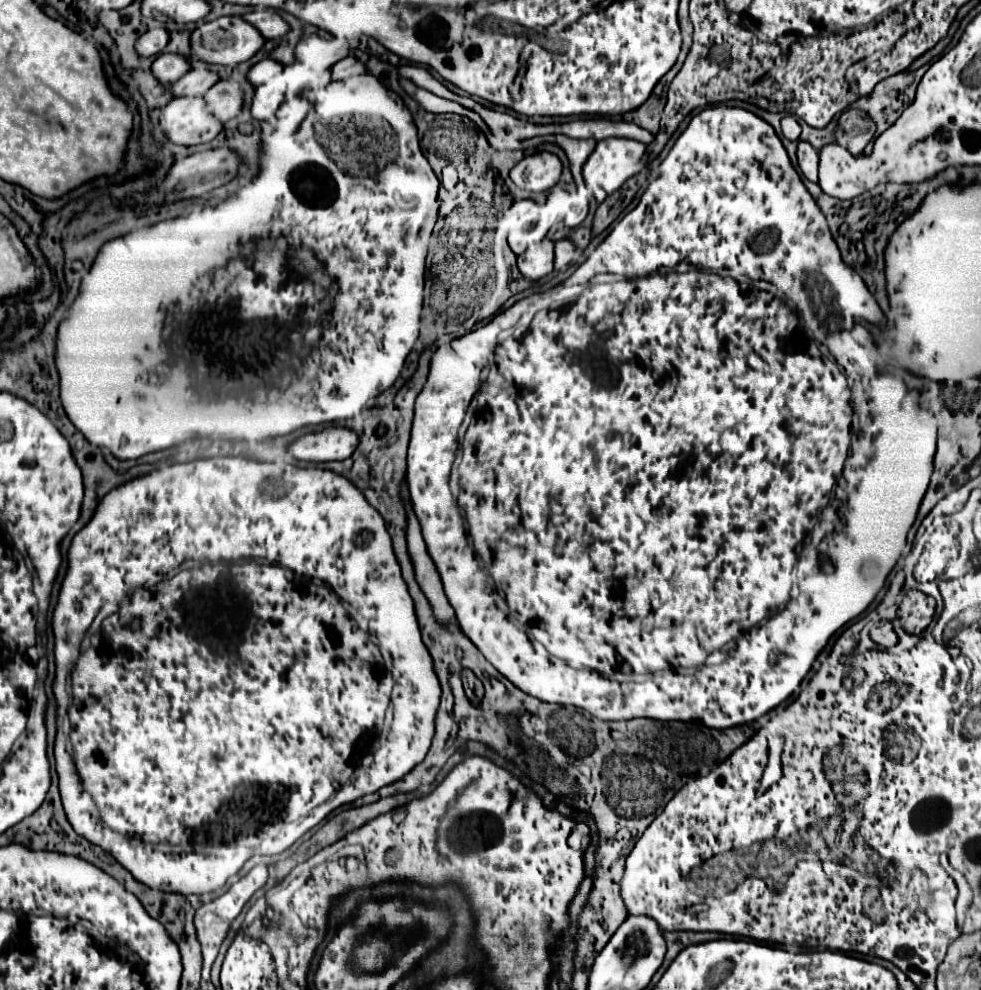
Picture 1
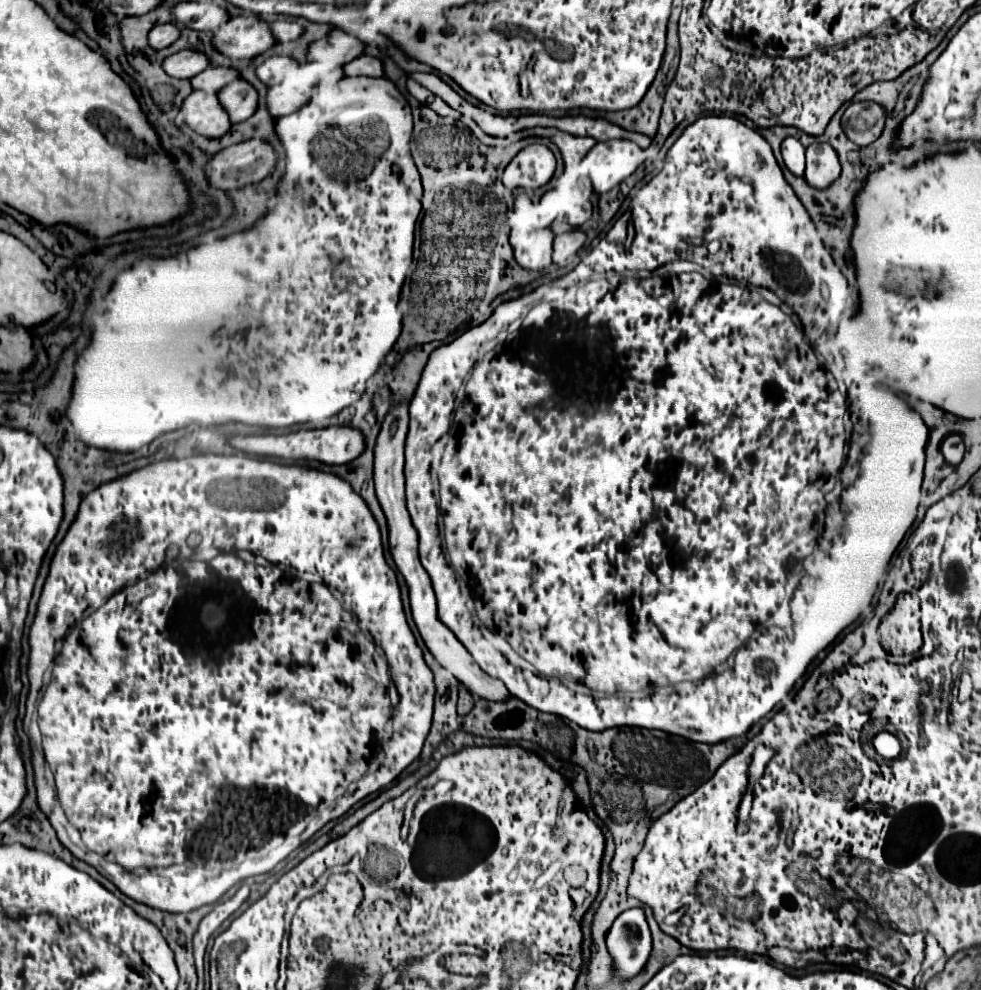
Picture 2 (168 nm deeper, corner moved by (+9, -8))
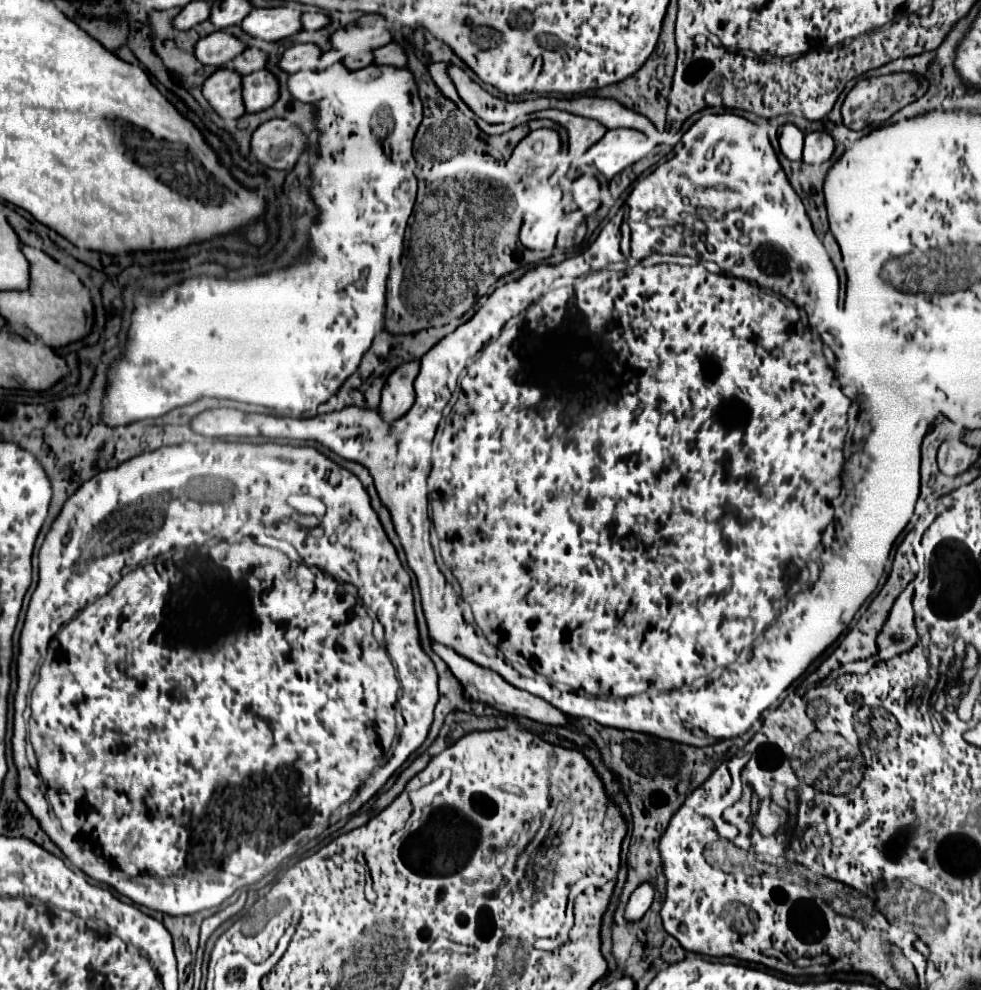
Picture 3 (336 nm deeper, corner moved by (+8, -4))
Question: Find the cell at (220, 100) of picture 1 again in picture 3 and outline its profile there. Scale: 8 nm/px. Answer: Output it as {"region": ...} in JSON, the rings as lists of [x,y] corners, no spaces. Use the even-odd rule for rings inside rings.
{"region":[[[257,70],[257,72],[243,76],[241,88],[243,88],[241,90],[243,106],[245,106],[247,114],[255,114],[255,112],[261,112],[261,110],[273,106],[279,96],[277,80],[267,70]]]}

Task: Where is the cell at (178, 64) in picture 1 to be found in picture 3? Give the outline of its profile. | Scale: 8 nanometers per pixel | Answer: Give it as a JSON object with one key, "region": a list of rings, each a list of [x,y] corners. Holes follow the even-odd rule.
{"region":[[[213,32],[205,38],[201,38],[195,48],[193,48],[193,56],[207,66],[219,66],[229,62],[231,58],[235,58],[237,54],[241,54],[245,50],[245,44],[239,42],[237,38],[233,38],[231,34],[225,32]]]}

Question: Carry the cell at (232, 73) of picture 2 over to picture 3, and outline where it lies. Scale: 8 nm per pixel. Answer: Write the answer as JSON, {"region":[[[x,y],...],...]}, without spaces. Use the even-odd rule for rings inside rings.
{"region":[[[247,48],[243,54],[239,54],[239,58],[233,58],[231,62],[221,64],[221,66],[223,66],[223,68],[231,68],[231,70],[235,70],[237,74],[245,76],[245,74],[251,74],[251,72],[255,72],[255,70],[265,68],[265,62],[267,62],[267,54],[265,54],[263,50]]]}

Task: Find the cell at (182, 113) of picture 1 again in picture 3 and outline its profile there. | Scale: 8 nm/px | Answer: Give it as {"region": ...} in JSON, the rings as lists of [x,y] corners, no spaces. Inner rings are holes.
{"region":[[[215,70],[203,82],[203,96],[221,118],[241,118],[245,114],[241,100],[241,76],[233,70]]]}

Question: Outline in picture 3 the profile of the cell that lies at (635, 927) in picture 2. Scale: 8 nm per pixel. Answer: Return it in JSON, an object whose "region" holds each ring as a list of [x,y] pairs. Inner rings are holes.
{"region":[[[645,882],[643,886],[639,886],[639,888],[631,894],[631,898],[629,898],[627,906],[625,906],[625,918],[627,918],[627,922],[637,922],[637,920],[641,920],[641,918],[645,916],[645,912],[649,910],[651,902],[653,902],[653,890],[651,890],[651,886],[647,886],[647,882]]]}

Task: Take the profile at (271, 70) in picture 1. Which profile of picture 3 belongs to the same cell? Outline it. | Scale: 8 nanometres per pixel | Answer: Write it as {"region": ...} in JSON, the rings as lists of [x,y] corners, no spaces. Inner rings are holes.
{"region":[[[295,44],[287,48],[279,60],[279,68],[287,74],[293,74],[301,68],[313,66],[321,56],[321,50],[315,44]]]}

